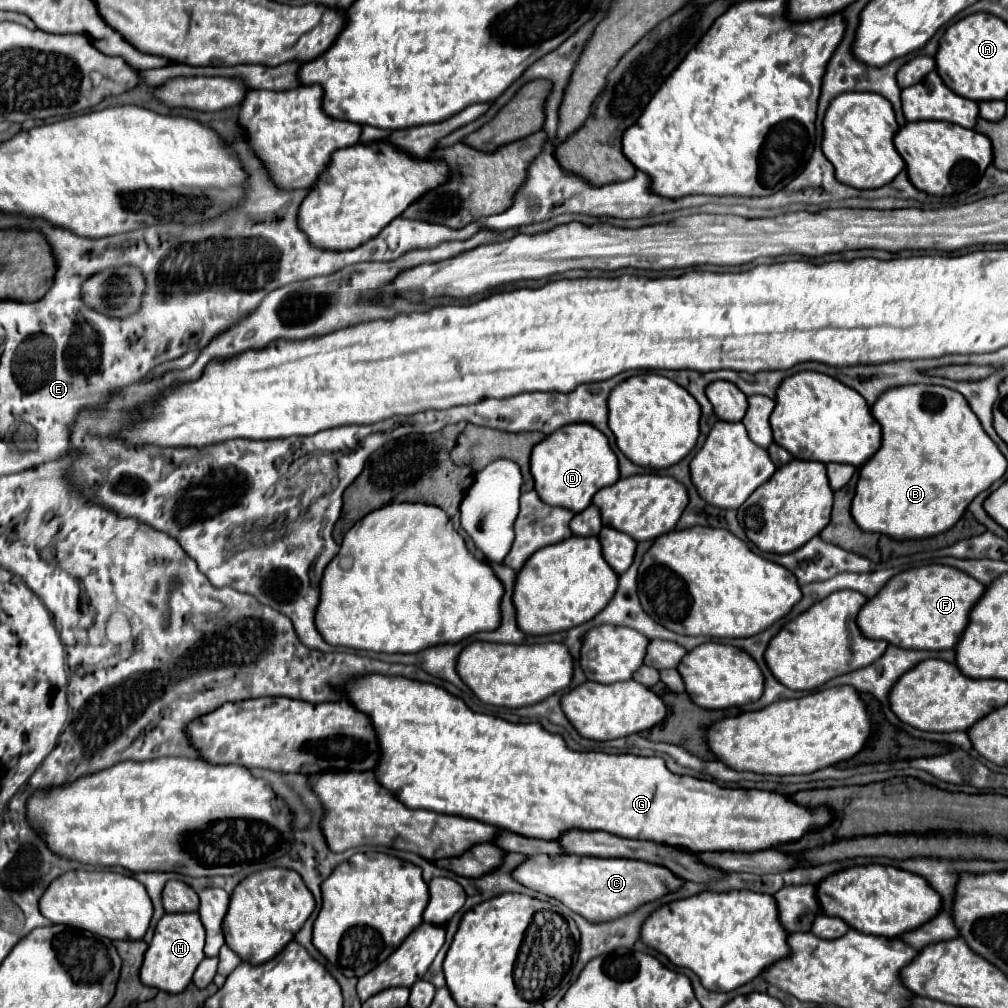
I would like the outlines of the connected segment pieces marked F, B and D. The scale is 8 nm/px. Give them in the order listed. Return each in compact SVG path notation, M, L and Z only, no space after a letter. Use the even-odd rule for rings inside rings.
M923 565L895 575L857 615L865 637L883 639L903 649L955 649L969 625L969 613L983 597L985 585L949 565Z
M905 385L889 389L871 407L883 431L881 449L861 467L851 515L863 531L889 535L897 541L925 539L951 529L969 503L1007 471L1007 459L983 431L977 415L957 391L939 385Z
M571 423L535 445L531 453L531 475L535 479L535 491L545 503L579 513L591 505L595 491L619 479L619 463L609 439L599 429L585 423Z

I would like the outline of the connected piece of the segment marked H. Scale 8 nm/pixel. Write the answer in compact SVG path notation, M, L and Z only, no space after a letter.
M165 913L155 927L155 937L145 953L141 967L141 983L167 993L181 993L191 983L197 965L203 961L205 929L197 913Z

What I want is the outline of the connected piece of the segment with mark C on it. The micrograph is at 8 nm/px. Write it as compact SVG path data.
M535 855L527 857L515 871L513 879L527 889L559 899L571 911L585 919L611 921L619 915L631 913L641 903L663 897L675 891L681 881L667 867L639 861L639 859L605 859L605 857L579 857L579 855Z

